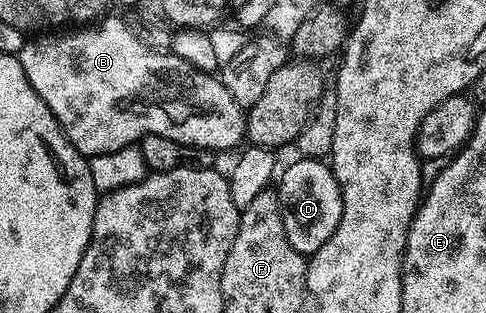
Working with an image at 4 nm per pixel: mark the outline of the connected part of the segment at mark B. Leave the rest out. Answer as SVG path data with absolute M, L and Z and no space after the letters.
M104 16L94 24L84 25L82 28L75 28L72 34L63 34L67 32L43 32L38 36L31 36L24 41L18 60L21 68L25 68L25 76L29 80L29 84L33 84L33 88L37 92L37 96L41 96L41 100L45 100L45 104L53 112L53 116L59 122L63 134L67 140L74 144L79 153L84 156L92 156L97 154L116 153L119 149L125 149L127 146L133 146L138 143L140 138L147 134L156 134L157 136L165 136L169 140L177 140L186 146L196 146L202 150L214 150L222 152L222 150L231 150L240 141L244 141L247 133L247 119L245 117L244 107L239 106L233 100L233 96L229 96L229 92L223 87L222 81L215 74L207 74L204 70L194 70L189 63L181 60L175 54L166 50L155 50L149 47L142 39L131 31L123 22L122 17Z

